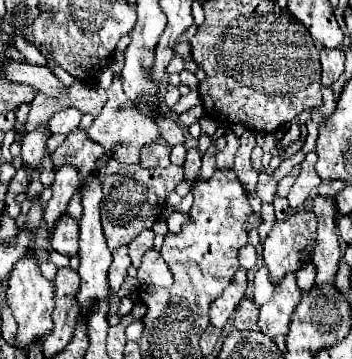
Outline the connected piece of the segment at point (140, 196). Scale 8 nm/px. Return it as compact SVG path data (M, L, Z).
M108 163L102 173L102 229L110 249L120 245L128 245L136 233L144 229L152 229L156 219L166 209L166 195L180 183L184 177L182 167L170 165L166 169L142 169L140 165L124 165L124 163Z

